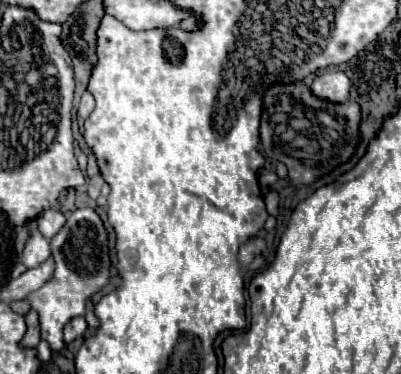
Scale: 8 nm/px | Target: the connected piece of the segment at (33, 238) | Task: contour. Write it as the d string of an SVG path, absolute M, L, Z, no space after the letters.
M32 220L32 222L26 222L24 224L30 232L30 238L24 246L24 252L22 252L22 262L26 268L36 268L38 264L42 264L44 260L50 258L50 242L40 234L38 230L38 222Z

